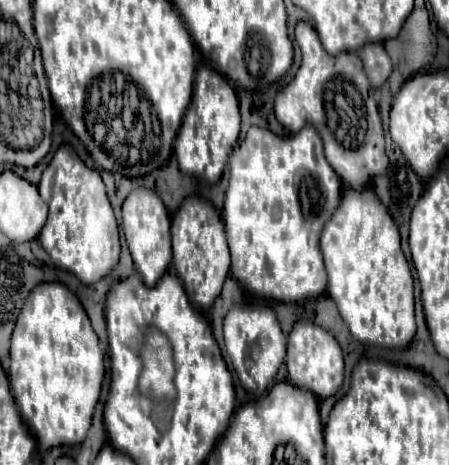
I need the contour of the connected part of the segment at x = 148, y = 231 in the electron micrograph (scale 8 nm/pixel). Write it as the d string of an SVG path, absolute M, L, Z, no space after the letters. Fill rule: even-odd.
M135 188L123 202L123 232L127 238L129 252L133 256L137 272L143 276L147 286L155 286L157 280L171 266L171 216L159 194L151 188Z

